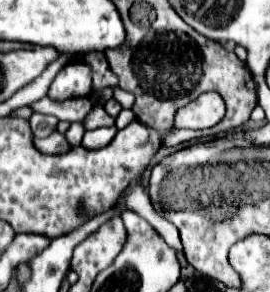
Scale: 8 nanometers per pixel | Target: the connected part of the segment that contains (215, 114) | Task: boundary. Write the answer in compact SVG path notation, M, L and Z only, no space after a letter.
M201 95L177 111L175 129L207 129L217 125L225 115L225 103L213 103L213 95Z

